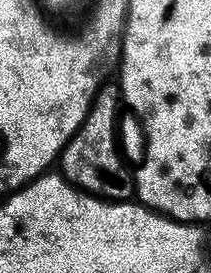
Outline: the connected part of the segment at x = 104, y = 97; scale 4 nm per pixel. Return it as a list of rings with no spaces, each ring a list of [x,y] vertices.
[[[115,84],[107,85],[98,87],[91,109],[87,111],[87,119],[64,146],[61,173],[76,190],[86,190],[89,194],[102,195],[116,202],[126,202],[135,198],[135,179],[129,166],[127,170],[123,163],[121,142],[117,137],[117,119],[121,114],[119,88]]]

